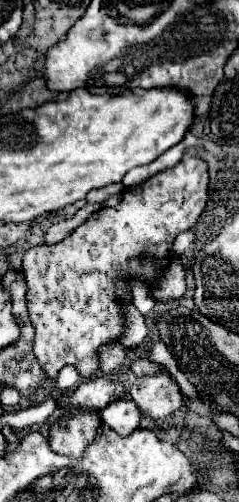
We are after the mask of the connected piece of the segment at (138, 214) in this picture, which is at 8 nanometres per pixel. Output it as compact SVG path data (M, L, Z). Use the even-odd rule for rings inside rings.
M184 154L182 162L176 164L174 168L164 170L164 172L152 176L150 180L142 182L140 186L126 188L126 190L122 192L122 200L120 200L120 204L118 204L116 208L100 208L98 212L90 214L90 218L88 218L82 226L78 226L68 238L64 238L62 242L52 244L52 246L48 246L48 244L36 246L36 248L30 248L30 250L24 254L24 262L22 262L22 264L24 264L26 282L28 282L28 306L30 306L32 324L34 324L34 328L36 328L34 354L36 354L40 366L44 368L44 372L48 374L50 380L54 380L54 378L58 376L58 372L60 372L64 366L74 366L82 378L90 378L90 376L98 370L98 366L100 366L100 364L98 364L98 348L104 346L104 344L108 344L108 342L114 342L114 340L124 332L124 318L122 318L122 312L120 312L120 304L122 304L122 302L116 298L116 280L128 280L130 276L138 276L144 284L154 284L154 282L160 278L160 274L168 268L168 262L170 262L170 260L168 260L168 254L170 254L170 250L172 250L174 238L176 238L180 232L184 232L184 230L188 230L188 228L192 228L192 226L196 224L198 216L202 214L202 210L204 210L204 206L206 206L206 198L208 198L208 166L206 166L204 160L200 160L200 158L196 158L196 156L190 156L190 154ZM148 260L152 260L154 264L148 266Z

